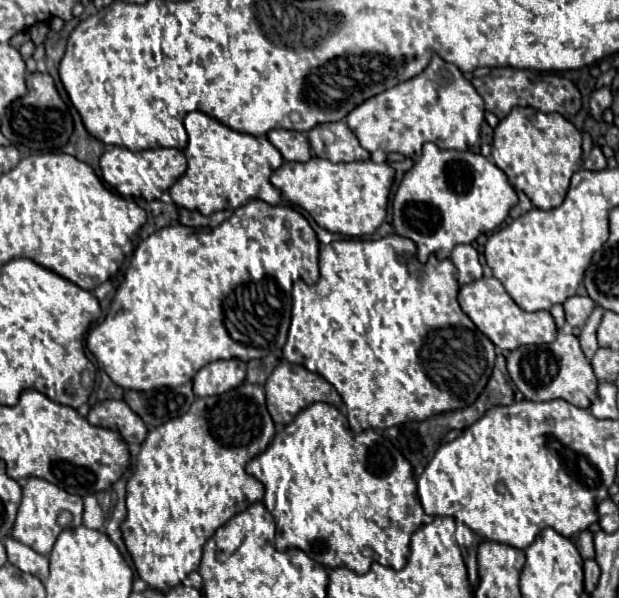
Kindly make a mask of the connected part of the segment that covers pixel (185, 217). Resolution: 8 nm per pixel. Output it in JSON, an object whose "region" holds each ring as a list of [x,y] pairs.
{"region":[[[179,209],[179,223],[187,225],[187,227],[216,227],[225,219],[233,214],[232,210],[219,211],[210,216],[201,215],[197,211],[189,211],[189,209]]]}

